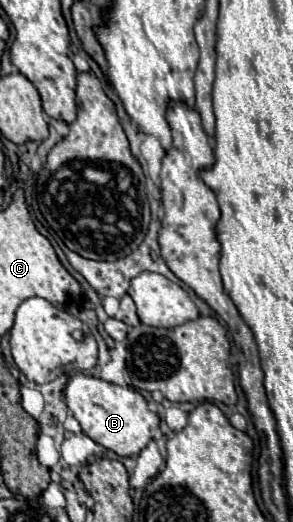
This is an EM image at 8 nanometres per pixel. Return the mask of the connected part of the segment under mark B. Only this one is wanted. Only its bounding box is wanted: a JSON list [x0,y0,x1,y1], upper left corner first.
[66,373,160,457]

